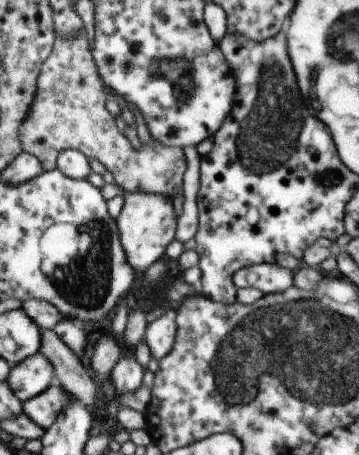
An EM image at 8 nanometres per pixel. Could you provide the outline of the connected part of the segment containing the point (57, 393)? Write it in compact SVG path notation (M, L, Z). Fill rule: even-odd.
M54 382L41 394L22 403L22 410L33 422L43 429L49 428L67 404L70 395L59 384Z

